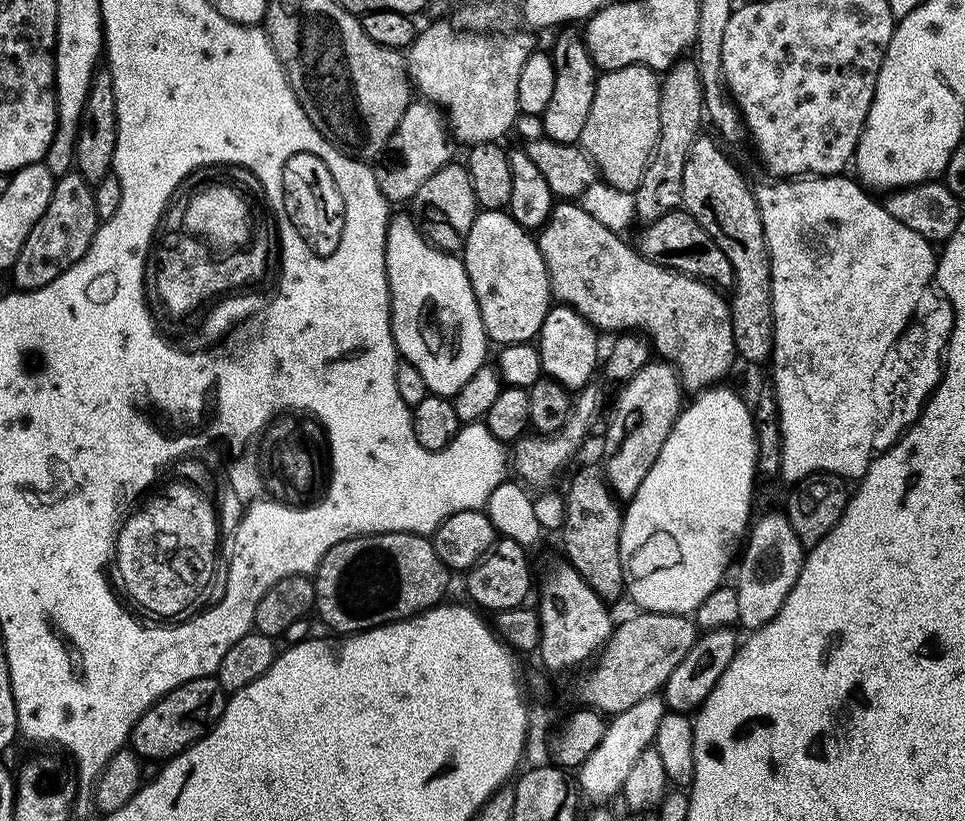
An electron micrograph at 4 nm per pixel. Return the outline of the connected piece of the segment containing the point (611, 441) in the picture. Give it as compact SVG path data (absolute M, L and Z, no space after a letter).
M656 358L642 366L634 378L619 389L612 413L608 416L608 429L604 432L604 464L602 471L612 489L613 496L621 501L631 500L642 478L650 474L650 466L658 458L672 425L682 411L680 381L665 361Z

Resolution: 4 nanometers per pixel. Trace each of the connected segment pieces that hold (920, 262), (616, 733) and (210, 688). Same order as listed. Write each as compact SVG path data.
M847 175L814 176L811 178L776 178L772 184L755 185L756 205L762 214L762 226L768 239L768 257L772 259L772 309L774 310L774 330L772 331L772 379L770 384L775 389L777 410L780 417L781 466L779 475L795 482L812 476L815 472L833 472L843 476L845 481L856 482L866 474L872 465L868 457L868 440L872 440L872 399L871 382L880 359L885 356L885 349L892 344L892 339L904 327L922 292L934 280L938 272L938 256L932 253L933 245L926 238L914 234L910 226L902 226L898 218L891 216L878 199L871 200L869 193L855 179L847 180Z
M650 695L636 702L626 711L615 713L605 725L602 742L595 748L590 758L581 764L577 774L583 794L592 802L602 802L621 791L632 768L639 765L644 750L655 741L657 728L665 719L666 707L663 697Z
M215 675L194 678L170 690L160 700L155 700L142 713L132 728L130 747L141 758L147 756L171 758L208 733L209 728L224 712L225 703L226 693Z

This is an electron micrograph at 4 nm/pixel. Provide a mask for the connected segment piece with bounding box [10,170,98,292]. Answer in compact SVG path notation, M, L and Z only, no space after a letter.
M69 170L59 177L54 186L54 194L50 194L50 206L42 213L42 218L34 222L34 230L26 238L22 250L18 250L18 258L12 264L10 275L17 289L21 292L33 292L58 278L90 246L98 227L95 210L95 194L93 185L88 179L75 170Z

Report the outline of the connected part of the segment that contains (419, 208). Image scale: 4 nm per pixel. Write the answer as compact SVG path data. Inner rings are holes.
M450 162L442 166L442 170L437 170L432 177L426 178L426 182L422 182L422 187L418 189L418 194L414 194L410 201L410 215L420 233L434 247L453 254L461 251L470 226L474 226L474 218L478 211L474 198L474 182L470 182L467 167L463 163L456 163Z

